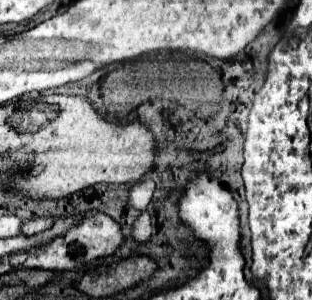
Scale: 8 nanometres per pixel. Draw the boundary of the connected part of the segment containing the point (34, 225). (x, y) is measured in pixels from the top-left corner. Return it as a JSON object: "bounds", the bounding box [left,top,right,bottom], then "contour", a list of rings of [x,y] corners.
{"bounds":[22,219,54,237],"contour":[[[30,219],[22,225],[22,235],[26,235],[26,237],[36,235],[36,233],[48,229],[52,223],[54,223],[54,219]]]}

